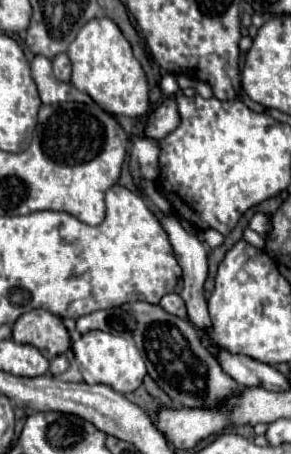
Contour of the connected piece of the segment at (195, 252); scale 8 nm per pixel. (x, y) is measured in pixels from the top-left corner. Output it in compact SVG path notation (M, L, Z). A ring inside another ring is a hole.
M156 211L156 217L160 219L166 233L170 235L170 243L174 247L178 265L182 267L182 281L184 281L182 285L184 285L184 289L182 289L180 295L182 295L186 307L188 307L188 319L206 333L212 327L212 321L210 321L208 309L206 309L206 297L204 297L204 281L206 281L206 275L208 275L208 253L206 253L206 249L202 247L202 243L198 241L196 235L190 235L188 231L184 231L184 227L178 223L176 217L168 217L160 211Z

